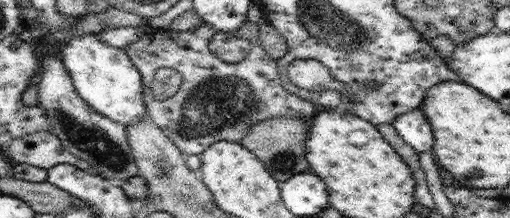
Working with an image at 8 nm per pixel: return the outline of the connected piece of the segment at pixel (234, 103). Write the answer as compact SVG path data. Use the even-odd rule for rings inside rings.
M249 20L242 23L242 26L234 32L235 37L250 40L252 48L244 60L236 63L220 60L210 49L215 28L208 23L202 23L198 28L190 30L174 31L150 29L125 49L130 60L136 65L143 78L143 97L145 100L147 116L154 121L158 128L164 131L172 142L185 155L201 155L211 144L218 141L230 141L239 143L242 137L248 132L251 126L260 121L274 117L303 118L311 121L317 114L319 107L309 100L304 100L295 94L290 94L282 85L277 67L277 60L274 60L260 46L258 25L252 24ZM161 68L176 69L182 75L181 87L174 96L166 100L156 100L152 96L151 82L157 70Z

